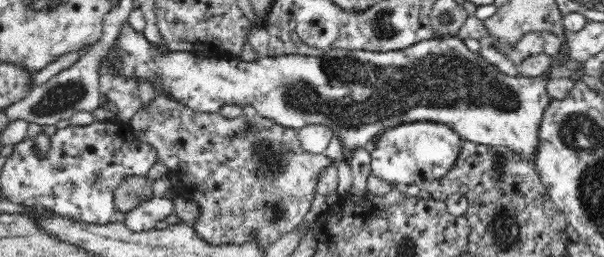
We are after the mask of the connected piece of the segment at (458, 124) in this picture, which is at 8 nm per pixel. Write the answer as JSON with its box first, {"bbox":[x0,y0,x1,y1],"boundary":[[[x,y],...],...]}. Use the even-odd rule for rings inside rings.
{"bbox":[116,23,552,164],"boundary":[[[125,23],[121,29],[118,41],[118,54],[116,58],[116,64],[118,64],[118,70],[121,75],[125,77],[137,77],[139,81],[151,81],[155,85],[156,91],[165,91],[169,93],[173,99],[176,99],[182,106],[191,108],[193,111],[203,113],[215,113],[225,104],[235,104],[243,108],[246,105],[253,106],[259,115],[275,122],[277,125],[299,130],[303,126],[308,125],[322,125],[328,127],[336,136],[341,140],[343,144],[343,152],[345,160],[350,164],[352,149],[365,147],[370,141],[375,141],[380,133],[383,133],[387,129],[397,127],[399,125],[411,123],[411,122],[435,122],[449,126],[451,130],[455,131],[455,134],[459,135],[462,141],[473,142],[483,144],[486,146],[503,146],[509,148],[515,153],[525,157],[527,159],[535,159],[536,147],[539,147],[539,126],[543,112],[547,109],[549,103],[552,102],[546,92],[545,80],[543,78],[523,77],[512,78],[505,74],[499,73],[499,70],[481,55],[474,54],[467,49],[467,46],[461,39],[457,37],[442,37],[441,39],[426,40],[416,42],[413,46],[408,46],[403,50],[387,50],[387,52],[375,52],[369,50],[341,50],[341,49],[329,49],[321,53],[319,57],[303,56],[303,55],[281,55],[278,57],[262,56],[255,62],[243,62],[238,57],[232,57],[230,59],[199,57],[195,53],[187,51],[171,51],[170,53],[161,53],[159,49],[155,49],[145,37],[143,33],[137,33],[135,29],[131,28],[129,23]]]}

